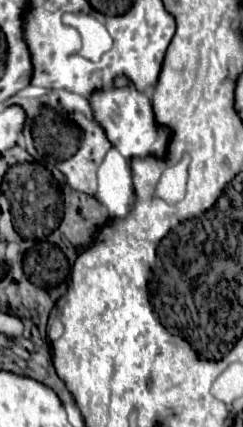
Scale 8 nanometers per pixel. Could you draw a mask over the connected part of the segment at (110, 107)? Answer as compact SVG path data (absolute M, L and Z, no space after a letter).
M132 84L124 88L110 88L108 92L94 92L92 98L92 108L94 108L94 118L106 128L106 136L112 142L114 148L122 152L126 158L166 158L168 146L172 140L172 130L168 126L162 126L156 122L154 112L152 112L152 102L138 92Z

